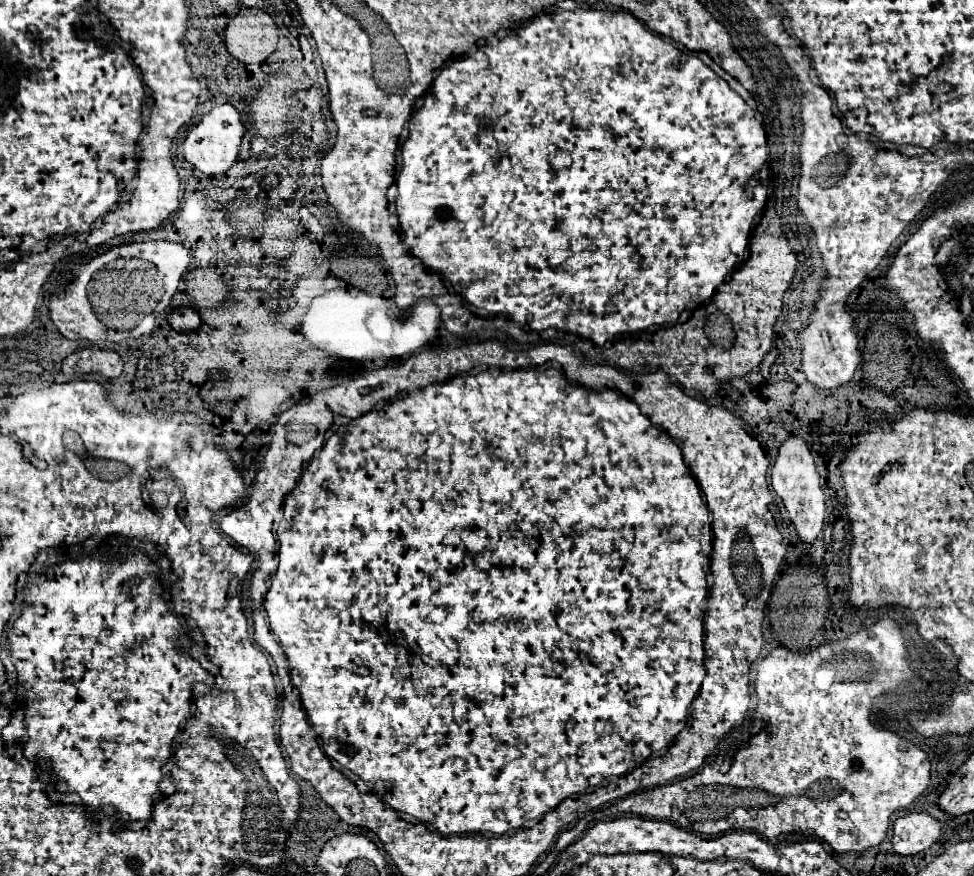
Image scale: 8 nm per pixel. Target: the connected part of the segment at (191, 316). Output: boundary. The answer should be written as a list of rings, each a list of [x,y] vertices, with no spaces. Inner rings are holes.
[[[180,306],[180,308],[174,308],[174,310],[168,314],[166,322],[168,322],[170,328],[176,330],[176,332],[192,332],[192,330],[196,330],[196,328],[200,326],[202,320],[200,320],[200,314],[198,314],[194,308],[190,308],[190,306]]]

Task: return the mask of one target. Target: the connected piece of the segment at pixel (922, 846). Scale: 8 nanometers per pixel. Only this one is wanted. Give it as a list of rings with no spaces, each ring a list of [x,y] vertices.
[[[906,814],[894,822],[894,838],[892,848],[900,856],[910,856],[924,852],[940,838],[940,822],[932,816],[920,814]]]

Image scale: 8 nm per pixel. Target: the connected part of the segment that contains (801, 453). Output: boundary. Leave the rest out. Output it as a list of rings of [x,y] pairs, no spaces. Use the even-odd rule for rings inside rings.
[[[788,438],[778,446],[778,456],[770,470],[770,484],[774,492],[782,498],[798,538],[804,544],[814,544],[816,536],[822,532],[826,524],[826,506],[824,506],[824,492],[820,488],[820,476],[816,472],[814,458],[804,440]]]

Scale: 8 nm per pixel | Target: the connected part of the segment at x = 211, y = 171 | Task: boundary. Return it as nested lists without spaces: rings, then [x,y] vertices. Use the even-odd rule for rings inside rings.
[[[222,104],[212,108],[186,136],[184,140],[184,158],[198,168],[200,172],[214,176],[214,174],[224,174],[238,156],[238,148],[242,144],[242,134],[244,134],[244,126],[240,120],[238,110],[232,104]]]

